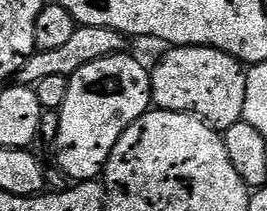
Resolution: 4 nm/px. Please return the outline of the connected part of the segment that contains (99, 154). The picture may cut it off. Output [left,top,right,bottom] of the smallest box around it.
[56,52,153,182]

